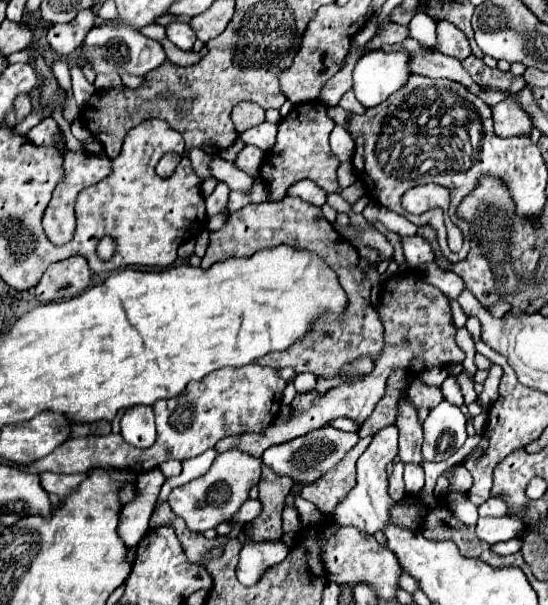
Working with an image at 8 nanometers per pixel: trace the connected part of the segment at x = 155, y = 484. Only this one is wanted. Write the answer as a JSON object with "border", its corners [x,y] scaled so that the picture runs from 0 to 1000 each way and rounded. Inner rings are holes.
{"border":[[[281,774],[274,780],[259,780],[248,793],[248,823],[234,836],[226,836],[219,853],[219,889],[234,906],[248,902],[255,889],[270,879],[274,853],[285,840],[288,817],[296,800],[303,797],[303,787],[292,780],[292,774]]]}

